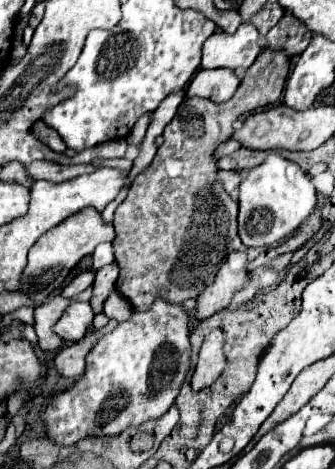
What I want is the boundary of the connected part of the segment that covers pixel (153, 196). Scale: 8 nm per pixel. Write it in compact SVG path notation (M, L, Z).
M263 51L263 53L257 57L257 61L247 69L247 73L245 73L245 77L243 77L243 81L241 81L237 93L235 93L229 101L225 101L225 103L213 103L213 101L201 99L201 97L185 97L183 103L179 105L179 109L177 109L173 121L171 121L171 123L165 127L165 131L163 131L163 139L165 139L165 141L163 141L163 145L157 149L157 155L155 155L151 167L145 169L145 171L133 181L133 185L131 185L131 189L129 189L125 201L123 201L123 203L117 207L117 211L115 211L113 227L115 227L117 237L115 237L115 241L113 241L113 247L115 247L115 261L117 261L119 269L121 269L121 271L119 271L119 279L117 279L117 291L123 293L123 295L131 301L131 305L133 305L135 311L145 311L145 309L149 309L149 307L153 305L155 297L163 297L163 299L167 299L167 301L183 303L183 301L189 299L189 297L199 297L199 295L213 283L213 279L215 279L215 275L217 275L217 271L219 271L219 265L227 259L229 251L233 249L233 237L237 235L237 201L233 201L233 199L223 191L221 183L217 181L217 161L215 161L211 155L213 155L213 151L217 149L219 143L223 143L223 141L227 141L227 139L231 137L233 121L235 121L237 117L241 117L241 115L245 115L245 113L253 113L253 111L263 109L263 107L269 107L269 105L273 105L275 101L279 101L281 91L283 91L283 85L285 85L285 79L287 79L287 73L289 73L289 59L285 59L285 55L281 55L281 51Z

